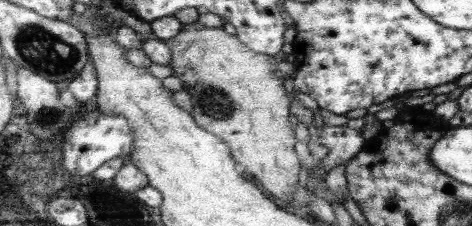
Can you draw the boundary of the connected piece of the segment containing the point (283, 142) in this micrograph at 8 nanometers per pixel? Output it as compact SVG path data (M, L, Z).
M200 22L182 24L181 30L178 32L176 37L165 40L170 46L173 59L168 64L173 70L174 77L178 77L183 82L184 91L188 91L192 97L192 110L190 113L193 115L195 120L203 127L210 131L212 134L216 134L216 137L222 138L224 142L231 148L232 153L236 156L236 161L240 162L240 165L244 168L244 173L252 176L257 183L261 185L268 193L271 193L274 197L277 197L282 203L284 201L290 201L294 191L298 189L298 183L300 183L300 169L302 169L302 163L294 151L294 143L296 143L296 137L294 137L294 131L292 131L292 125L290 121L286 119L290 115L288 107L290 107L290 97L282 85L282 73L278 69L278 61L274 59L274 56L268 54L258 53L256 50L251 50L244 42L241 42L238 37L228 34L222 27L210 28L204 26Z

